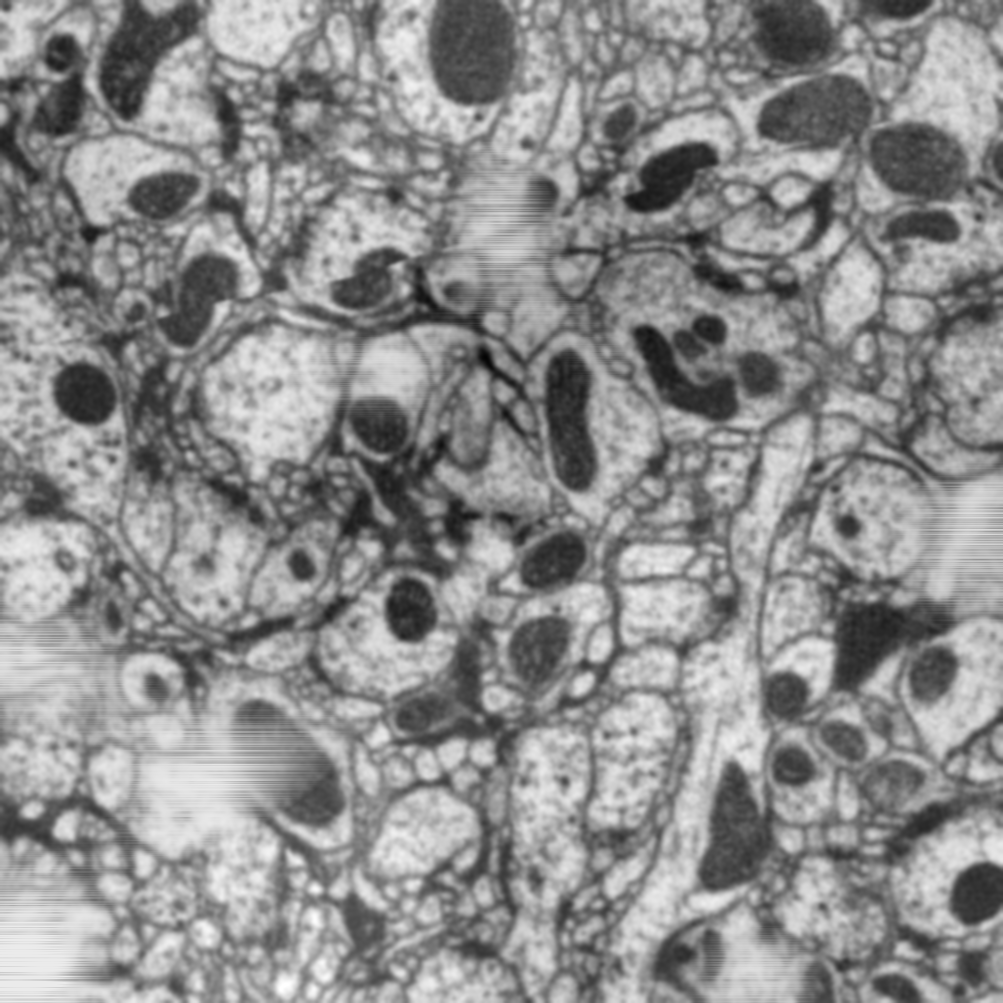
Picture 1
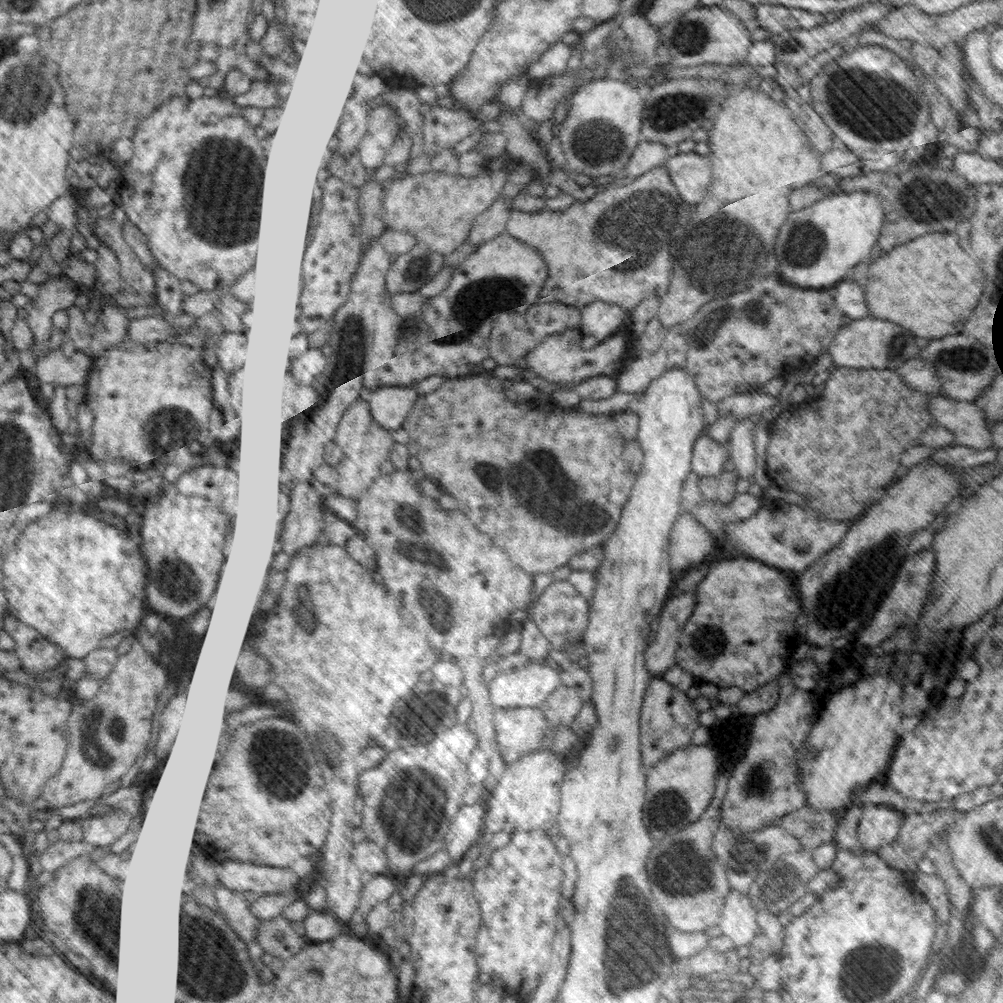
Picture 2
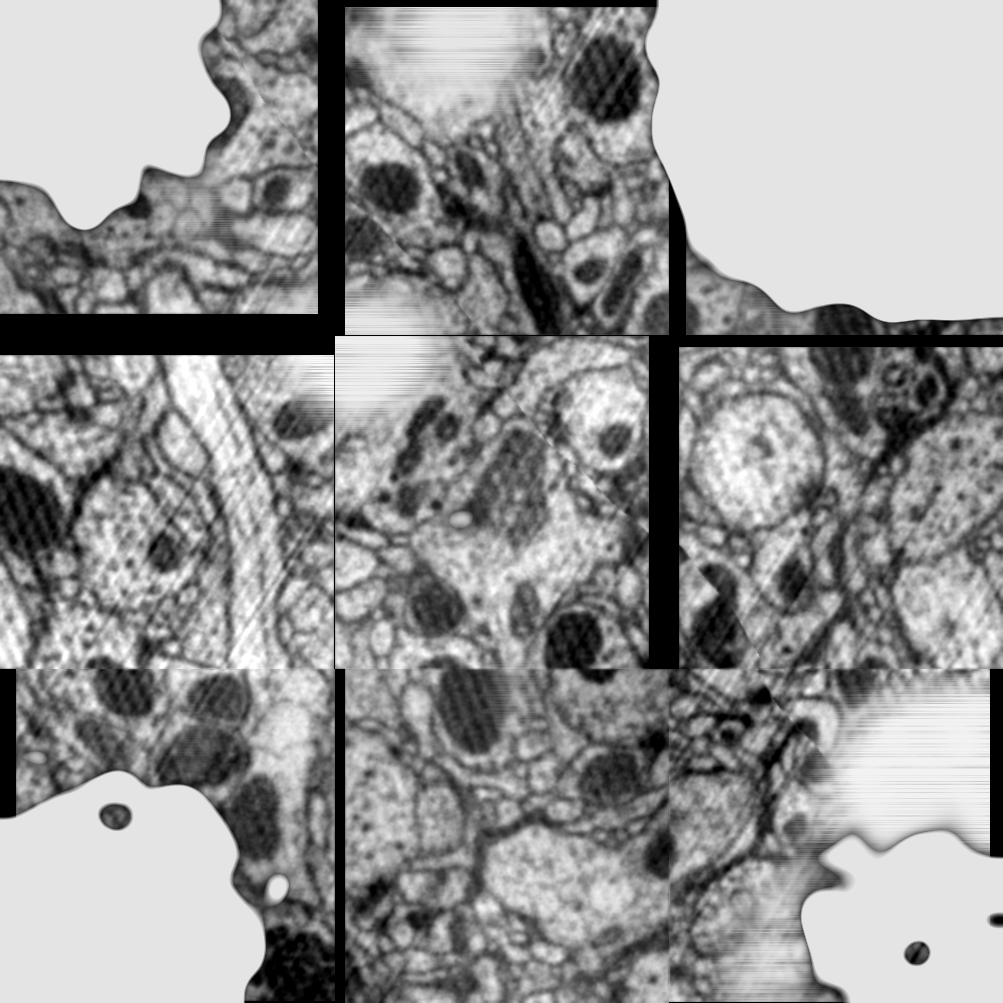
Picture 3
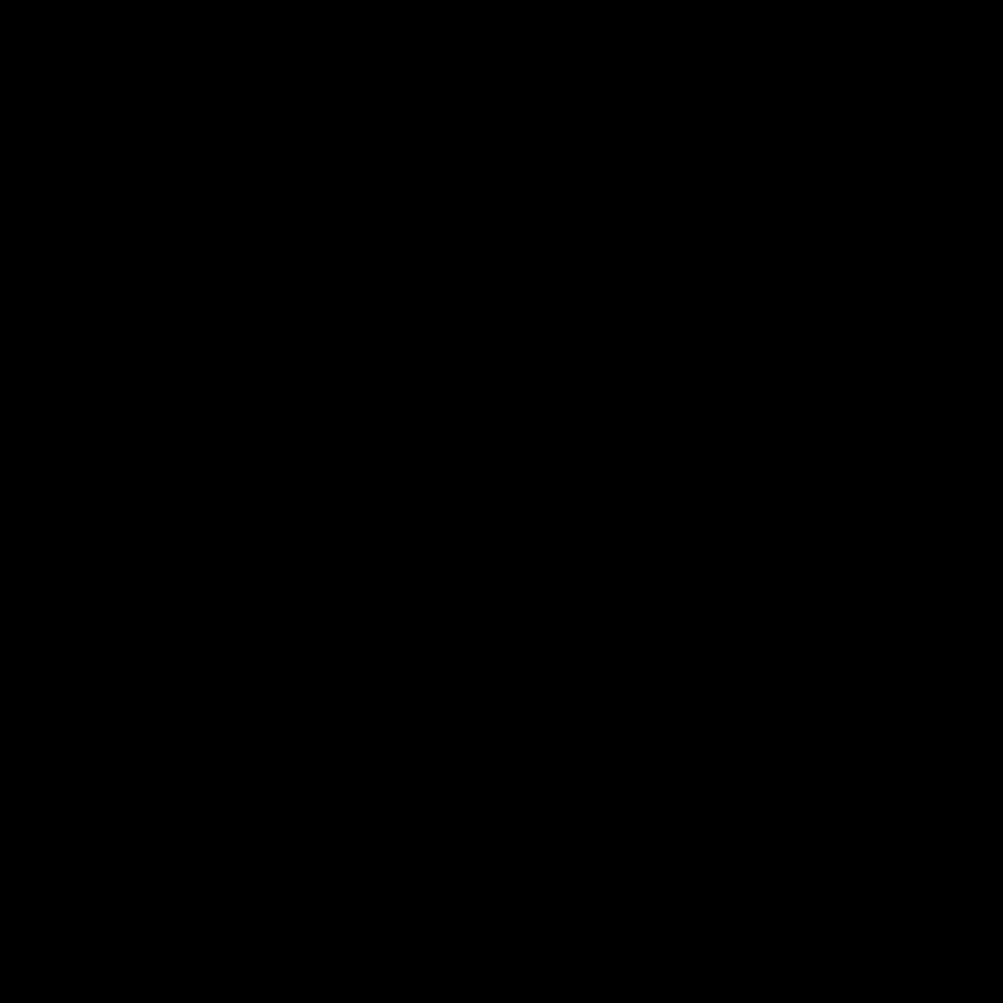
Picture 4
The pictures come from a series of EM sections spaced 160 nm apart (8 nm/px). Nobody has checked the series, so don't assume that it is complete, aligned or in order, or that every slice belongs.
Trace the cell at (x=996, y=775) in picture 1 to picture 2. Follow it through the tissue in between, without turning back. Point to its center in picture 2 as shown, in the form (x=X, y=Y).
(x=845, y=836)

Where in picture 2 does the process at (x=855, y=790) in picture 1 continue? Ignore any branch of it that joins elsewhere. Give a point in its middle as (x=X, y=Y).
(x=739, y=921)

